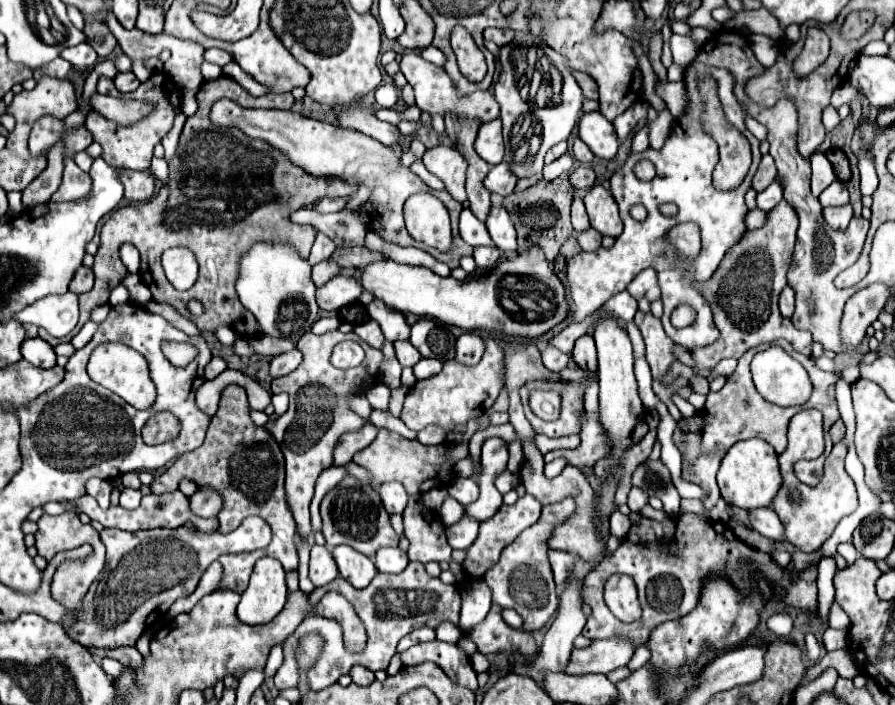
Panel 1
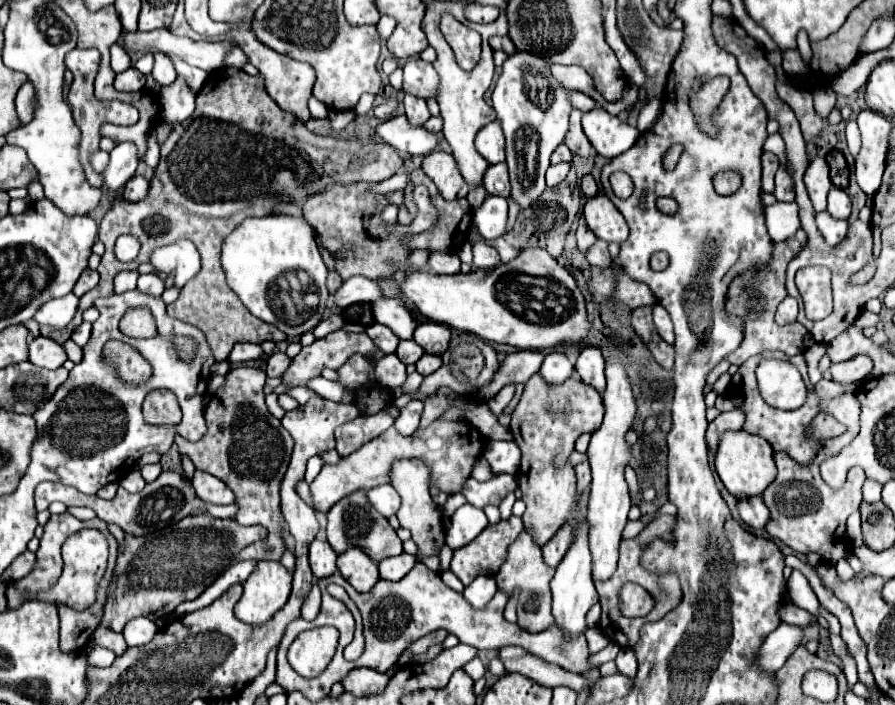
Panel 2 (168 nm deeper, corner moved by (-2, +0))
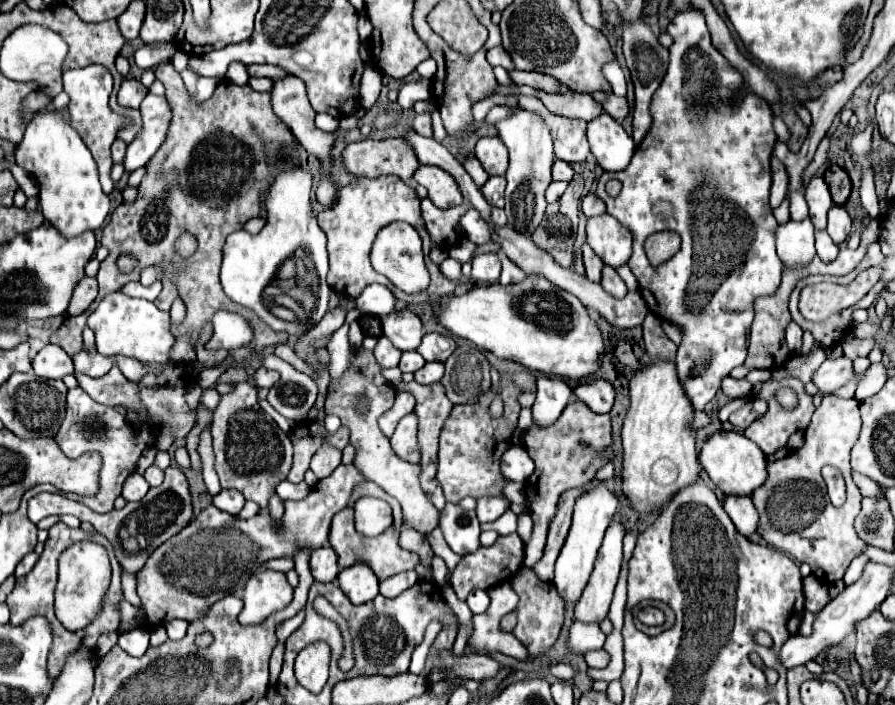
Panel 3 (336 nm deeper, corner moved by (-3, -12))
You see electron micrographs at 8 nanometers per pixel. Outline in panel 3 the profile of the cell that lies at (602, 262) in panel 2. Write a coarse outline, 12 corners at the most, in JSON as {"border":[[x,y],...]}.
{"border":[[603,266],[601,286],[613,296],[625,296],[627,286],[621,276]]}

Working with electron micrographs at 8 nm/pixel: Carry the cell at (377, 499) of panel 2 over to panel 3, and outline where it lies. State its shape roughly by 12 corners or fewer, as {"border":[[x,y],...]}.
{"border":[[363,496],[355,502],[355,528],[379,536],[393,524],[389,502]]}

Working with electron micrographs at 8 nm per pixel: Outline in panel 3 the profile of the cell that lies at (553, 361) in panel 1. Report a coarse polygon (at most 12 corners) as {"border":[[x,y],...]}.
{"border":[[541,374],[533,420],[553,424],[571,388],[563,378]]}

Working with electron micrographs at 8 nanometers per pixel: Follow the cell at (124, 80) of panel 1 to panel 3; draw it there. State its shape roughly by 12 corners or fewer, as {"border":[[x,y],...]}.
{"border":[[123,80],[117,100],[139,108],[149,90],[139,80]]}

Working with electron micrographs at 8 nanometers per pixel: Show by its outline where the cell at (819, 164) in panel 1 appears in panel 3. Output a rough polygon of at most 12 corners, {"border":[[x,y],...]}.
{"border":[[813,176],[805,188],[809,216],[817,230],[827,226],[833,206],[827,182]]}

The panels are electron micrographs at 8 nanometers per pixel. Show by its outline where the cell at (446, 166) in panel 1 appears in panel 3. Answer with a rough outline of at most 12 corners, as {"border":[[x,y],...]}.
{"border":[[419,166],[413,178],[439,208],[463,202],[459,186],[441,168]]}

